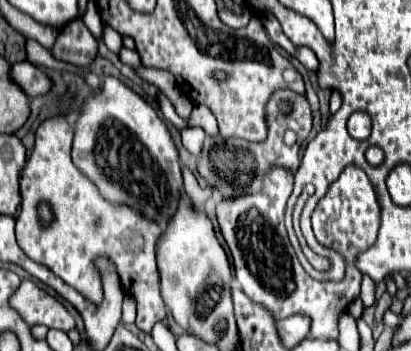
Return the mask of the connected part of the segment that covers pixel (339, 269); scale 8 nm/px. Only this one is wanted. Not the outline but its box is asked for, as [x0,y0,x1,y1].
[320,249,346,281]

